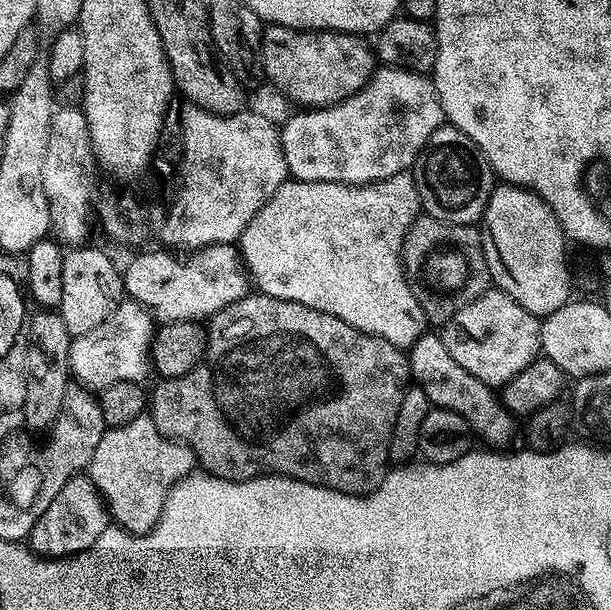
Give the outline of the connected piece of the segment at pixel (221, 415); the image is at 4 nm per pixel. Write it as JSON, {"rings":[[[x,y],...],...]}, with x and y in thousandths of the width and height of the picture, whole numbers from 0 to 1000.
{"rings":[[[409,482],[406,485],[399,485],[398,489],[391,489],[391,495],[378,495],[378,502],[372,502],[365,508],[358,508],[350,515],[350,518],[347,518],[339,531],[339,562],[336,566],[336,584],[327,593],[322,595],[319,607],[313,607],[298,616],[275,618],[275,621],[272,621],[268,626],[264,626],[264,631],[260,631],[252,643],[247,643],[247,680],[257,703],[260,703],[267,713],[280,715],[283,720],[296,723],[298,728],[304,728],[306,733],[316,739],[321,759],[327,762],[334,772],[345,775],[347,780],[372,784],[373,787],[416,787],[419,780],[432,780],[435,777],[444,780],[475,780],[478,787],[502,790],[504,793],[514,793],[524,800],[540,800],[542,803],[560,807],[561,810],[574,810],[576,813],[602,813],[606,807],[610,807],[624,792],[630,789],[630,779],[633,779],[640,770],[640,756],[637,752],[637,720],[643,710],[646,685],[653,679],[653,666],[660,661],[660,646],[663,644],[663,638],[671,634],[671,630],[673,618],[669,615],[668,582],[664,582],[658,572],[645,567],[645,564],[640,561],[633,561],[619,551],[601,548],[594,541],[588,541],[581,534],[574,534],[568,528],[561,528],[553,518],[529,515],[522,508],[504,505],[489,495],[458,492],[448,485],[437,485],[432,482]]]}

